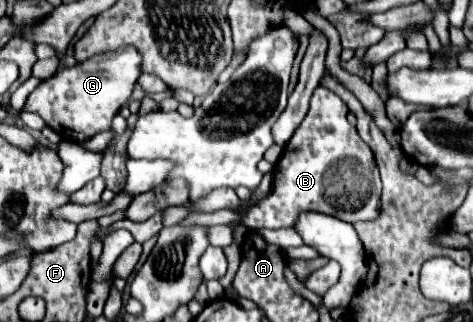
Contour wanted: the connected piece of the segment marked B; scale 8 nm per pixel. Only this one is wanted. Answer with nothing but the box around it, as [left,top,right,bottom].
[242,86,382,228]

